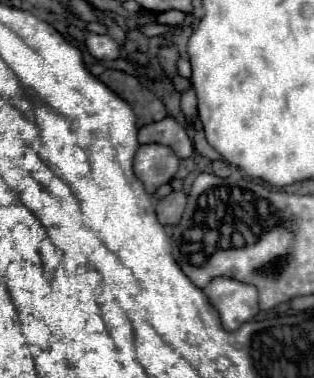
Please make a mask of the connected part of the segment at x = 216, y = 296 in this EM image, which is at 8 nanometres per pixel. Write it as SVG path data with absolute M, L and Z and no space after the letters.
M217 277L203 289L203 293L217 309L221 325L227 331L239 329L239 325L251 321L259 313L257 289L253 285Z

